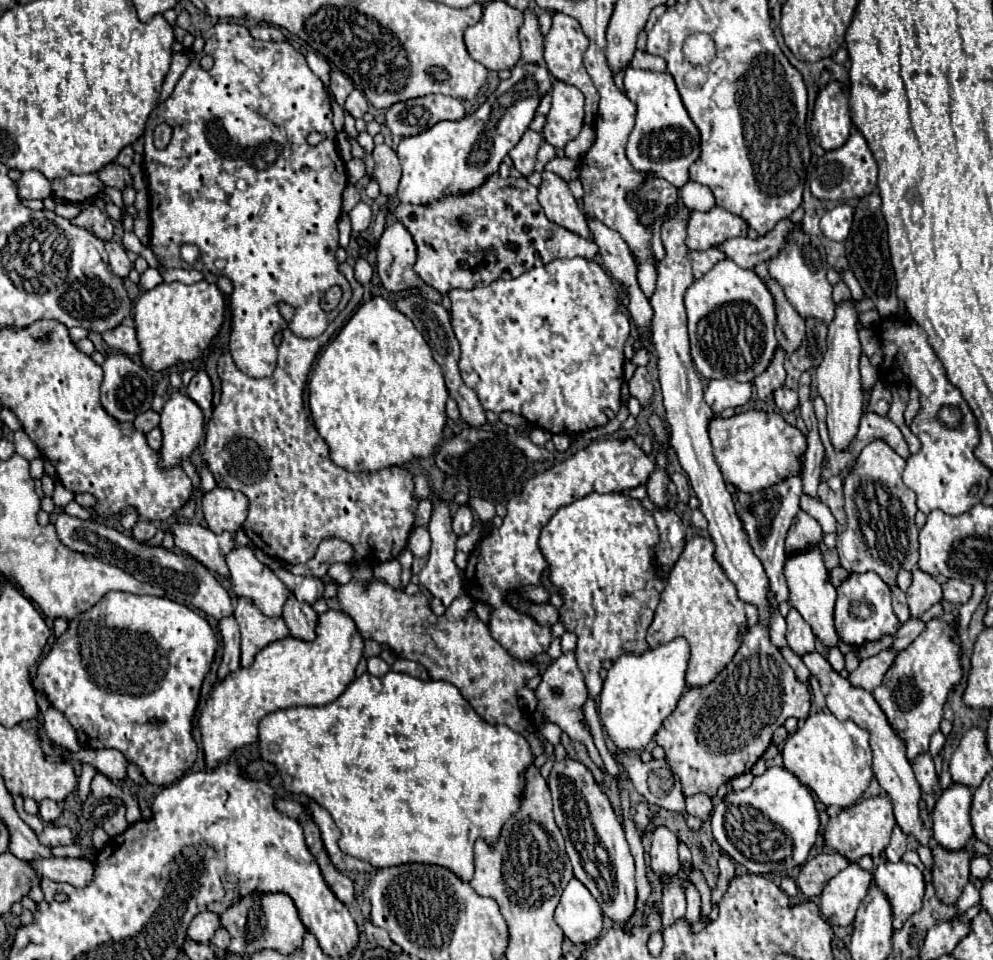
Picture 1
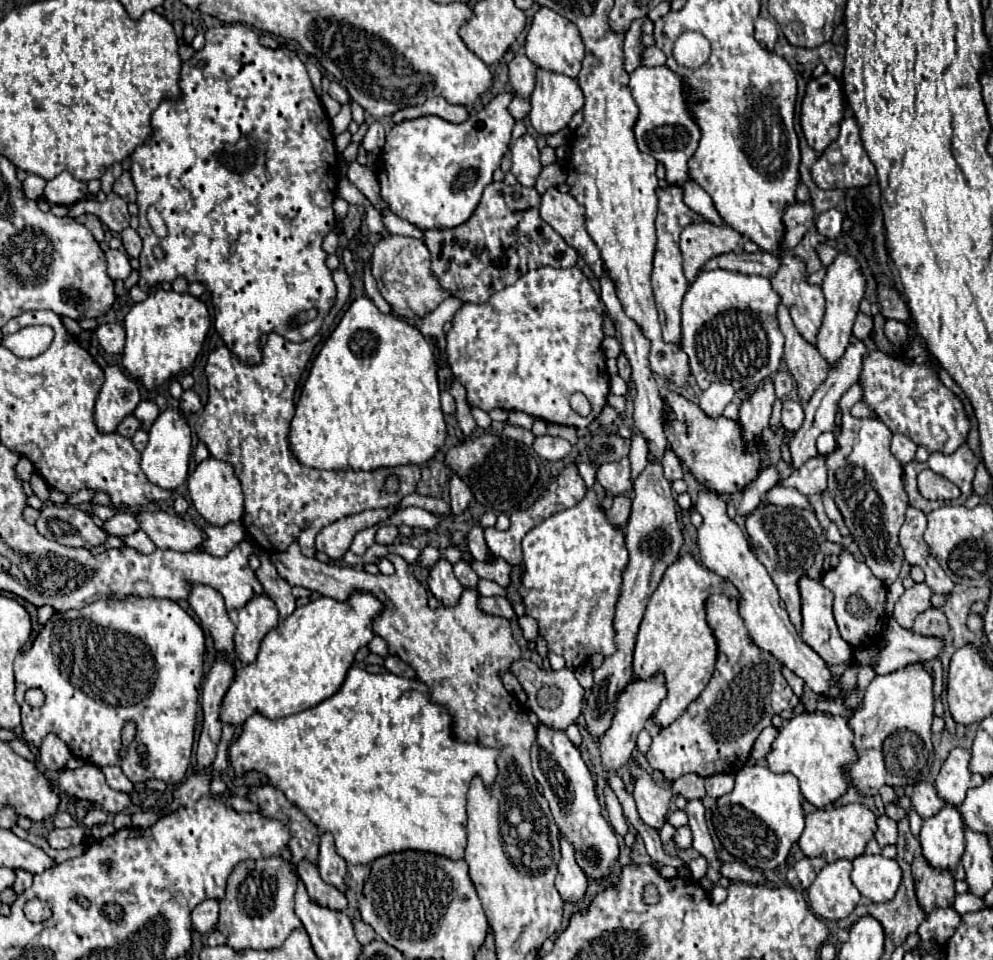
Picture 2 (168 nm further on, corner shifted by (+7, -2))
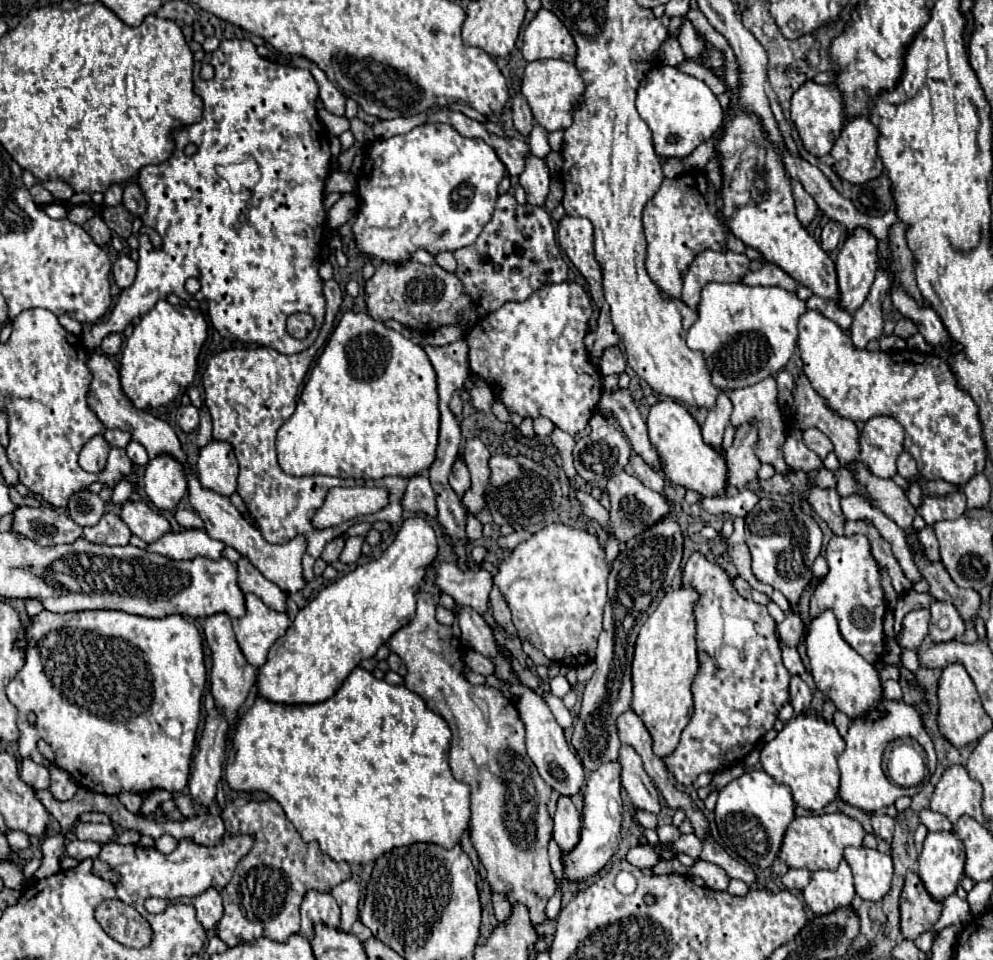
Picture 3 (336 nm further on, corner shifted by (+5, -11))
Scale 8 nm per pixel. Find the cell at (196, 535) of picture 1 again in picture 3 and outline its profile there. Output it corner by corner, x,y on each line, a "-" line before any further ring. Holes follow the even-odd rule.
136,501
136,503
124,503
120,507
120,517
122,521
130,527
134,535
138,535
146,543
158,541
162,535
170,533
170,523
164,519
160,513
152,511
146,503

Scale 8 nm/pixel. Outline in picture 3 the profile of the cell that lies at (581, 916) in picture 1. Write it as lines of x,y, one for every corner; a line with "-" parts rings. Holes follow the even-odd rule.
560,797
554,815
554,841
558,843
562,855
568,855
578,845
580,829
582,829
582,821
574,801

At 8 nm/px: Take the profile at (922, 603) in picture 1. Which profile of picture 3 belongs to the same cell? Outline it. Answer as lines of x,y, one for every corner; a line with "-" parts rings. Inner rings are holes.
928,607
912,609
910,613
906,613
906,617
902,619
900,645
908,647
908,649
918,649
922,639
928,633
928,623
930,623
930,609

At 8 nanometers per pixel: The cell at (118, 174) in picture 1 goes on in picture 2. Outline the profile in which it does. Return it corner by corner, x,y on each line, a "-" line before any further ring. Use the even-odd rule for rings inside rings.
128,170
122,172
122,176
114,182
114,192
118,196
122,196
126,202
136,202
136,190
134,190
134,184
132,184
132,176

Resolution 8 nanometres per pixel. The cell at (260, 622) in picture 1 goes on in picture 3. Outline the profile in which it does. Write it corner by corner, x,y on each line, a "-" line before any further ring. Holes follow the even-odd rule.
246,593
246,615
234,619
236,641
252,667
266,663
268,651
276,639
280,639
290,625
286,613
270,609
260,597

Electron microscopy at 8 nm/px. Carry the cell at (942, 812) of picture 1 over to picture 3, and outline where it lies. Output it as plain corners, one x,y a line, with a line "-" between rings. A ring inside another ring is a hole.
954,831
928,833
922,853
918,857
918,875
926,885
926,891
944,901
952,895
964,875
966,849
962,839

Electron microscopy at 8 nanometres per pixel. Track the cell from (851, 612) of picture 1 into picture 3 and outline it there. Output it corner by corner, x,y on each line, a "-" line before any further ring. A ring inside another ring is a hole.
852,535
852,537
832,537
826,549
828,559
828,575
818,583
812,601
810,615
820,615
824,609
832,609
838,617
840,633
846,643
862,655
868,663
876,663
884,651
884,593
880,587
880,571
870,553
868,537

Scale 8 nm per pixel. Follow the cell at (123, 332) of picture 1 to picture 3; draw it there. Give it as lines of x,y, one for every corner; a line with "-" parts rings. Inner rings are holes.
110,333
110,335
106,335
106,337
102,339
100,349
102,349
102,353
108,355
108,357
118,355
118,353
122,351
122,337
120,337
118,333

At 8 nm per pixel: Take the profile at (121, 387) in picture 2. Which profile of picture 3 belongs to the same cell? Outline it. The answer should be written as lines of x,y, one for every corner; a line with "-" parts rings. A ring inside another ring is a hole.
94,435
84,449
80,451
80,463
86,471
96,473
102,471
102,467
106,465
106,457
110,451
110,443
104,439
104,435

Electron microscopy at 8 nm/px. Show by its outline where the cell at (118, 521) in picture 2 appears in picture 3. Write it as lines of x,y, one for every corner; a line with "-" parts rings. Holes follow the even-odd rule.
106,513
96,525
84,527
84,539
96,545
126,545
130,535
128,525
116,513

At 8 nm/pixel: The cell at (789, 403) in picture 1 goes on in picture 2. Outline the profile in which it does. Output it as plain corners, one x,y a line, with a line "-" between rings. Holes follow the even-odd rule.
786,400
784,408
782,408
782,426
796,432
800,426
804,424
804,410
800,402
794,400

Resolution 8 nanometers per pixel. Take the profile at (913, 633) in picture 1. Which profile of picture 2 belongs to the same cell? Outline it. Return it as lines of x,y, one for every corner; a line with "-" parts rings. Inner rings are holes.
930,606
924,612
920,612
916,616
916,622
914,622
914,632
924,634
924,636
942,638
942,636
946,636
948,628
950,626
948,626
948,618
946,618
944,610
942,608
934,608
934,606

